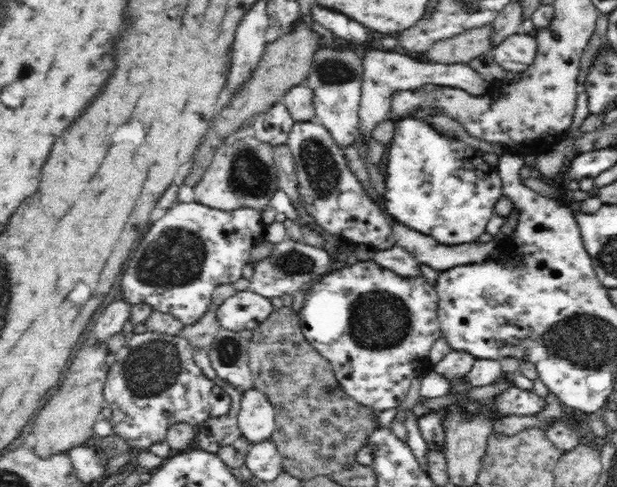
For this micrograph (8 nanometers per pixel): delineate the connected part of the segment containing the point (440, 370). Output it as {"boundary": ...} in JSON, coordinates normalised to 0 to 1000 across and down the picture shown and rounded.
{"boundary":[[[733,719],[707,745],[699,762],[724,774],[733,791],[729,809],[744,811],[762,797],[754,784],[754,770],[763,762],[770,739],[771,733],[767,733],[763,725],[752,719]]]}

